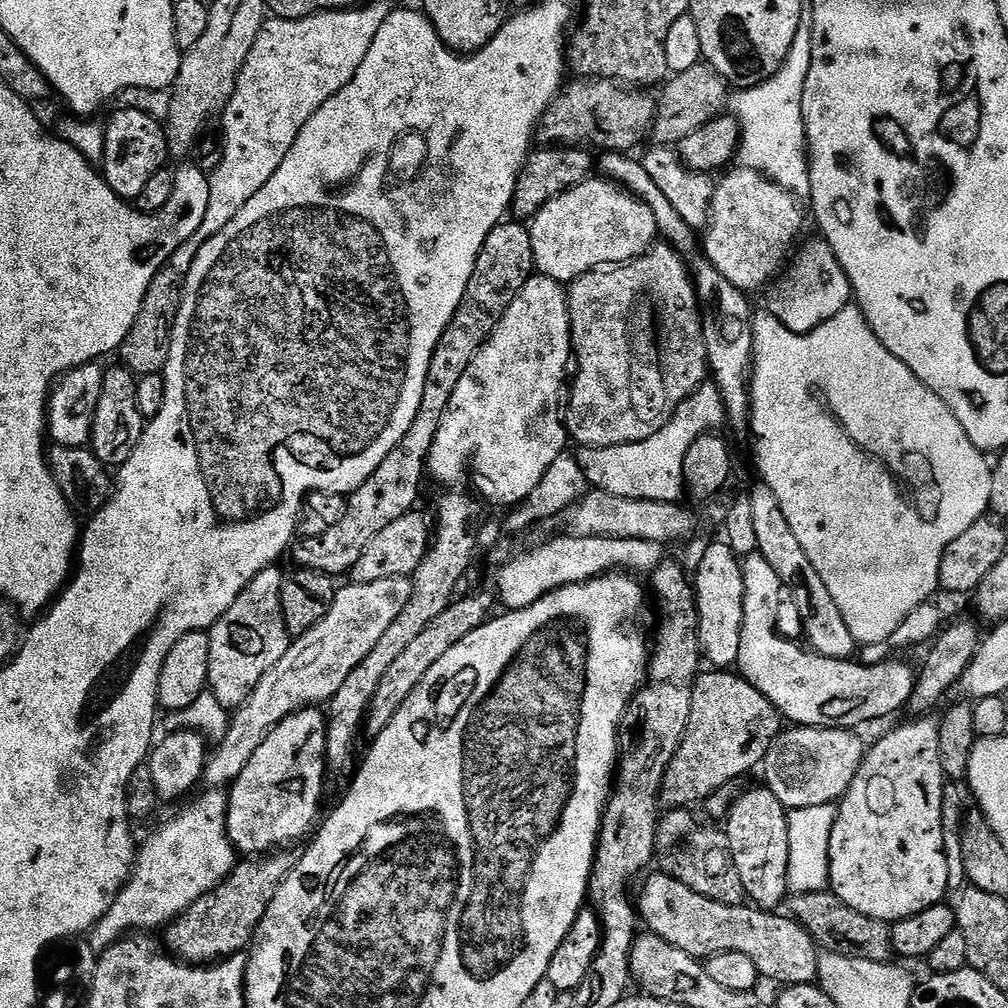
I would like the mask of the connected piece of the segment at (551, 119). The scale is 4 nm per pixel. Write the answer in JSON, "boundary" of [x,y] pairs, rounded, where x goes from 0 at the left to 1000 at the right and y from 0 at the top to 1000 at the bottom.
{"boundary":[[[571,77],[559,88],[557,94],[553,95],[551,99],[549,99],[548,104],[542,109],[542,113],[536,118],[536,126],[532,129],[531,138],[535,140],[537,144],[540,145],[583,145],[579,143],[588,143],[589,146],[595,147],[594,149],[598,149],[599,151],[622,151],[626,152],[627,147],[631,147],[635,142],[640,138],[641,140],[644,138],[646,129],[647,129],[647,118],[651,116],[651,101],[652,96],[650,94],[646,95],[646,90],[636,89],[634,86],[620,85],[609,79],[596,79],[594,77]]]}

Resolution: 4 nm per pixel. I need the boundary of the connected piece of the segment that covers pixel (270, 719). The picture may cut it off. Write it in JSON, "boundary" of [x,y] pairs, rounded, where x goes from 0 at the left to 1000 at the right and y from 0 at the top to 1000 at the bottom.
{"boundary":[[[404,571],[379,573],[379,577],[363,577],[362,579],[345,577],[342,579],[342,583],[341,580],[334,582],[333,592],[323,613],[319,613],[319,617],[315,617],[315,621],[312,621],[312,625],[293,632],[287,638],[284,649],[280,649],[280,653],[276,653],[276,657],[272,657],[272,661],[268,661],[268,665],[264,665],[264,669],[260,669],[260,677],[256,677],[256,681],[252,681],[248,692],[244,692],[240,701],[229,707],[224,728],[213,741],[215,742],[214,747],[211,750],[209,747],[205,751],[202,760],[200,774],[201,777],[206,777],[207,783],[222,784],[230,779],[236,772],[236,768],[240,768],[240,764],[244,764],[244,756],[248,756],[248,752],[252,752],[252,744],[256,744],[256,740],[260,740],[260,736],[265,732],[267,726],[276,721],[285,710],[299,706],[301,702],[320,699],[328,694],[331,688],[335,688],[335,681],[339,681],[339,677],[343,677],[343,673],[347,673],[347,669],[353,664],[355,657],[359,657],[359,653],[363,653],[363,649],[367,649],[367,645],[371,645],[371,640],[379,633],[379,629],[383,629],[387,617],[391,617],[391,613],[395,613],[395,609],[399,609],[399,601],[403,601],[403,597],[407,597],[409,588],[409,576]]]}

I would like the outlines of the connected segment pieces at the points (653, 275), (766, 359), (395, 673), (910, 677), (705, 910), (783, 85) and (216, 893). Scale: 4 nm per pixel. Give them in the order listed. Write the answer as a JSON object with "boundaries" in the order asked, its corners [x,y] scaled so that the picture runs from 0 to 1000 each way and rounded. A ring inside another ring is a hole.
{"boundaries":[[[[662,240],[652,241],[643,247],[638,254],[631,258],[624,258],[621,262],[600,265],[598,268],[582,270],[572,278],[563,283],[563,307],[565,308],[565,323],[567,324],[567,347],[569,350],[569,365],[572,365],[571,374],[566,374],[567,394],[562,397],[562,424],[564,434],[572,441],[581,444],[608,444],[614,440],[628,440],[637,438],[661,419],[665,419],[667,410],[671,404],[681,395],[685,395],[691,389],[694,382],[703,376],[702,344],[698,338],[698,321],[694,318],[694,297],[690,295],[690,283],[688,282],[685,266],[678,262],[676,251]]],[[[840,304],[833,311],[815,319],[802,330],[786,330],[761,308],[749,311],[746,318],[748,343],[746,344],[746,376],[745,376],[745,408],[744,425],[750,432],[746,440],[746,452],[750,455],[750,464],[754,467],[753,475],[764,482],[768,494],[772,494],[772,502],[776,502],[776,510],[780,510],[780,518],[784,518],[784,526],[792,534],[796,546],[800,546],[800,554],[804,554],[804,562],[812,565],[815,577],[819,577],[819,585],[823,585],[823,593],[835,605],[835,613],[839,621],[843,621],[843,629],[854,640],[872,641],[892,618],[913,599],[920,598],[925,589],[933,583],[933,562],[935,550],[950,530],[962,526],[966,518],[981,507],[982,478],[984,477],[984,460],[981,453],[962,438],[958,427],[946,415],[942,403],[920,385],[916,379],[875,339],[871,339],[871,331],[863,327],[852,305]]],[[[487,586],[472,587],[461,595],[456,594],[449,594],[448,600],[438,605],[438,609],[435,609],[435,613],[431,613],[431,617],[427,617],[427,621],[423,621],[419,629],[414,629],[403,640],[402,647],[383,665],[383,670],[375,679],[375,685],[372,686],[365,706],[361,710],[360,725],[364,729],[366,726],[366,731],[372,732],[375,728],[379,728],[379,724],[383,724],[383,720],[387,720],[387,712],[391,712],[391,708],[399,704],[399,696],[403,696],[403,692],[407,692],[415,677],[423,673],[423,665],[427,665],[427,661],[431,661],[431,657],[435,657],[435,653],[438,653],[442,645],[454,641],[454,637],[458,637],[462,629],[474,625],[474,621],[482,618],[489,610],[488,602],[493,602],[494,599],[493,592]]],[[[745,548],[736,556],[739,575],[738,616],[735,621],[735,643],[730,659],[733,670],[746,678],[759,692],[774,706],[779,715],[799,722],[839,722],[852,723],[852,718],[864,714],[877,714],[889,705],[900,703],[901,694],[908,685],[910,668],[901,659],[870,657],[871,659],[848,659],[848,654],[828,655],[813,651],[801,642],[789,639],[782,631],[774,628],[774,590],[780,584],[772,565],[756,554],[754,548]]],[[[649,865],[639,877],[637,891],[633,893],[633,903],[648,928],[655,929],[659,934],[665,935],[671,941],[677,942],[693,952],[701,952],[712,945],[740,946],[748,958],[752,959],[755,969],[774,974],[776,978],[784,976],[804,976],[811,970],[811,954],[813,952],[813,939],[804,931],[801,923],[784,909],[774,909],[775,906],[761,902],[754,902],[744,897],[729,898],[712,896],[692,887],[673,875],[667,869],[656,865]]],[[[795,26],[772,73],[752,85],[731,90],[724,99],[725,110],[734,122],[733,162],[758,172],[791,196],[806,193],[802,172],[802,138],[796,117],[796,89],[800,85],[800,73],[804,73],[805,57],[806,30],[805,27]]],[[[275,843],[257,851],[239,852],[229,869],[196,891],[192,899],[162,922],[162,939],[174,951],[191,958],[213,956],[215,952],[241,945],[251,936],[268,895],[272,895],[272,887],[276,887],[282,872],[294,862],[295,852],[295,846],[290,843]]]]}

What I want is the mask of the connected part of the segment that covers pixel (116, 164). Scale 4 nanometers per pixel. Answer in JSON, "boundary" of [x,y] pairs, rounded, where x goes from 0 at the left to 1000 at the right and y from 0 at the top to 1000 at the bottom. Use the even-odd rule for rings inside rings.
{"boundary":[[[120,106],[119,111],[112,113],[105,119],[103,128],[103,157],[101,160],[101,174],[103,179],[121,195],[122,198],[133,200],[137,191],[145,185],[145,180],[159,167],[164,166],[167,154],[167,136],[165,127],[160,120],[149,117],[147,113],[141,113],[141,109],[129,109]]]}

